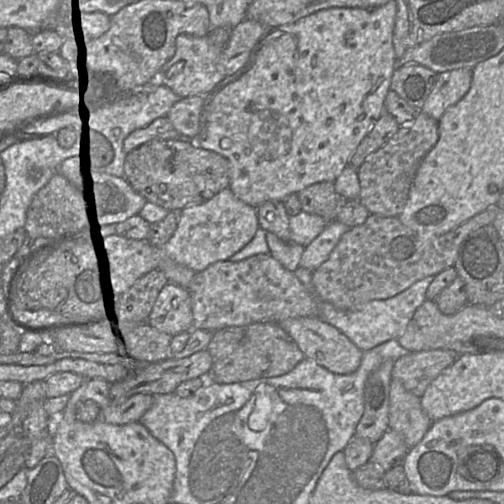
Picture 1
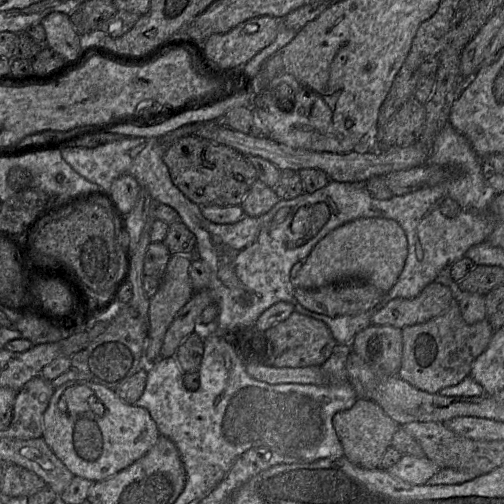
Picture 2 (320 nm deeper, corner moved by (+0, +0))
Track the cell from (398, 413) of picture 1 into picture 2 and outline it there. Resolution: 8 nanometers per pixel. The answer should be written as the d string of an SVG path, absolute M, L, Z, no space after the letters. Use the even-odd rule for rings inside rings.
M454 302L445 313L402 329L403 352L398 375L422 391L439 393L470 375L475 359L486 350L494 332L487 319L475 324L466 323L458 303Z

